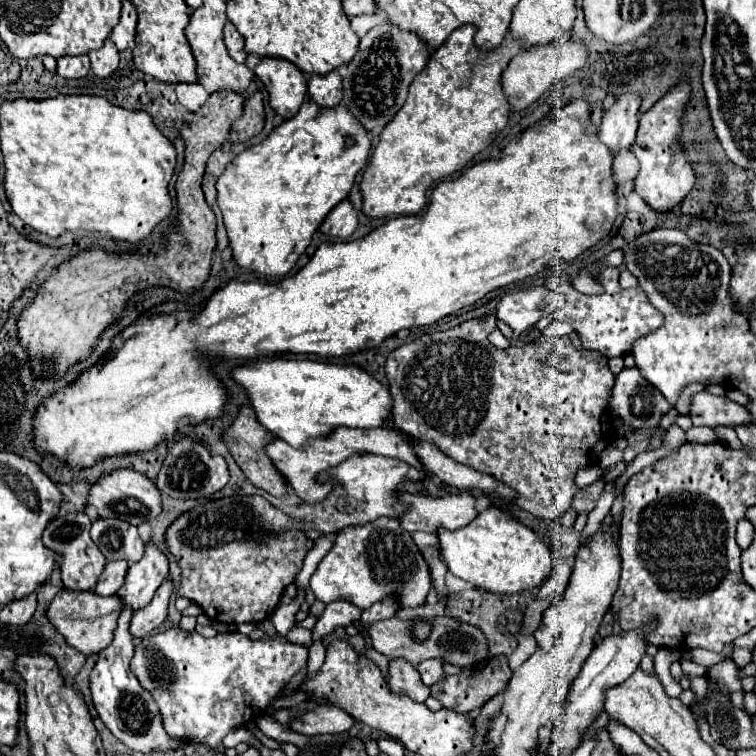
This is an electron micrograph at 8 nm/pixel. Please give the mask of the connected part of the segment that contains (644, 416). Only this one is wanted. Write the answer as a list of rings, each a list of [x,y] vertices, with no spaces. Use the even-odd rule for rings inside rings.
[[[637,367],[623,369],[615,377],[611,413],[617,427],[653,429],[671,407],[661,391],[641,377]]]

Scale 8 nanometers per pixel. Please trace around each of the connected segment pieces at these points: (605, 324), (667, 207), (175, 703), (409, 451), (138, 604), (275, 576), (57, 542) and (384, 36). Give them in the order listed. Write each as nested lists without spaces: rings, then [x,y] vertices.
[[[601,267],[599,281],[605,291],[597,297],[587,297],[587,295],[575,291],[571,287],[569,279],[551,279],[547,285],[551,289],[557,289],[561,295],[565,295],[565,301],[567,301],[565,307],[561,307],[557,311],[557,317],[553,317],[553,319],[569,323],[577,331],[577,335],[583,343],[583,349],[599,351],[605,357],[625,357],[631,351],[633,341],[637,341],[639,337],[643,337],[647,333],[653,333],[663,323],[663,315],[649,303],[647,295],[641,291],[641,287],[621,289],[619,269]]]
[[[681,83],[673,91],[669,91],[659,103],[655,103],[647,113],[639,117],[637,139],[631,145],[631,151],[635,153],[641,165],[635,179],[635,191],[655,213],[675,211],[681,205],[681,201],[689,195],[695,183],[693,167],[685,161],[685,153],[675,143],[675,139],[681,133],[681,115],[687,99],[689,99],[689,83]]]
[[[171,627],[167,631],[149,635],[135,645],[135,655],[131,659],[131,671],[139,683],[153,695],[157,701],[165,731],[177,739],[191,739],[193,743],[205,747],[219,747],[221,739],[233,727],[241,727],[259,715],[263,715],[269,703],[279,697],[285,683],[307,663],[307,649],[295,643],[289,643],[285,637],[277,635],[273,639],[251,641],[247,635],[235,633],[217,633],[213,639],[201,637],[197,631],[189,633],[181,627]]]
[[[339,427],[339,431],[335,431],[335,435],[327,435],[327,439],[315,439],[315,443],[311,443],[311,447],[301,447],[301,449],[295,449],[291,445],[283,443],[281,439],[269,441],[265,445],[265,453],[271,459],[271,463],[275,465],[275,469],[283,475],[283,479],[293,489],[293,493],[297,497],[301,497],[303,501],[307,501],[307,503],[317,503],[323,497],[327,497],[327,493],[331,491],[329,483],[323,483],[323,485],[315,483],[319,473],[327,471],[329,467],[339,465],[341,461],[345,461],[353,453],[361,453],[361,451],[397,457],[397,459],[401,459],[401,461],[405,461],[405,463],[409,463],[409,465],[425,471],[425,467],[421,465],[421,461],[415,457],[413,447],[409,445],[409,441],[403,439],[403,435],[395,433],[393,429],[385,429],[385,427],[373,427],[370,429]]]
[[[149,543],[143,559],[129,567],[125,583],[117,591],[117,597],[123,599],[123,607],[131,611],[145,607],[153,599],[157,587],[165,581],[169,573],[167,565],[167,557],[153,543]]]
[[[261,495],[211,499],[185,511],[183,515],[179,515],[179,519],[175,519],[175,523],[171,523],[165,533],[165,545],[181,567],[181,583],[177,595],[197,603],[211,621],[219,621],[225,625],[259,623],[269,619],[279,605],[285,587],[293,583],[295,575],[301,571],[303,557],[313,547],[313,541],[303,535],[299,525],[289,529],[295,523],[295,519],[275,509]]]
[[[69,513],[69,515],[55,517],[43,531],[45,547],[61,555],[61,579],[65,589],[71,589],[71,591],[93,589],[105,567],[105,557],[89,537],[89,529],[91,529],[91,519],[85,513]]]
[[[379,23],[361,39],[357,55],[347,65],[341,105],[355,115],[363,129],[379,131],[403,107],[407,89],[413,77],[427,65],[427,59],[429,49],[415,33],[401,31],[389,23]]]

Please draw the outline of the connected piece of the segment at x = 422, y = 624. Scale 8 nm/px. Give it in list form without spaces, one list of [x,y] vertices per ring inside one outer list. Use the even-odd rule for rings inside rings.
[[[415,619],[413,625],[411,625],[411,635],[417,639],[417,641],[425,641],[427,635],[431,633],[431,625],[423,619]]]

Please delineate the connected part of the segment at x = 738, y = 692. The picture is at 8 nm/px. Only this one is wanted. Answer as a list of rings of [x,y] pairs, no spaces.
[[[725,659],[721,663],[717,663],[713,669],[711,669],[711,677],[715,677],[719,683],[723,683],[725,689],[731,691],[731,701],[735,707],[739,709],[745,709],[743,705],[743,687],[741,687],[741,679],[739,679],[739,667],[731,661],[731,659]]]

